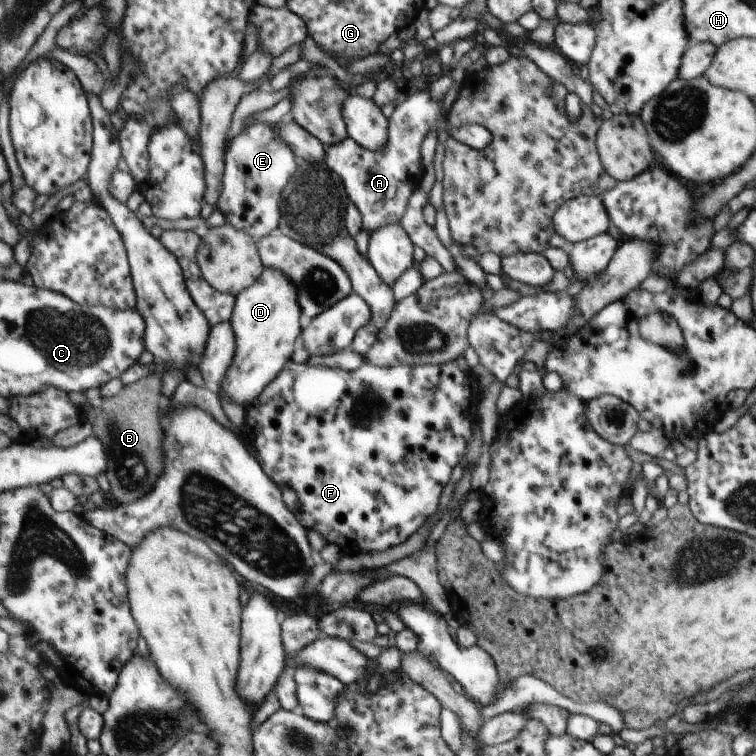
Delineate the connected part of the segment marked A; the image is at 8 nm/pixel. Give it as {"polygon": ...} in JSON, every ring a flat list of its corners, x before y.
{"polygon":[[429,90,410,96,401,96,396,102,389,122,389,140,380,151,368,151,351,137,325,148,324,164,342,179,349,204,353,204,362,219,362,230,368,234,383,225,399,223,406,214,410,198,421,178,422,151,425,136,431,129,439,130,446,123,449,136,466,143,471,148,482,149,489,144,490,132,481,125,451,127,445,114,445,103,435,99]]}

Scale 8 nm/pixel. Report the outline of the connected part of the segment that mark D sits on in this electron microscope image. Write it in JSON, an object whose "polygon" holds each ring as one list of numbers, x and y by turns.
{"polygon":[[266,266,254,285,237,296,233,323,238,349,233,366,222,384,223,393,234,403,245,406,254,401,286,368,293,352,300,345,302,306,298,286,279,269]]}

